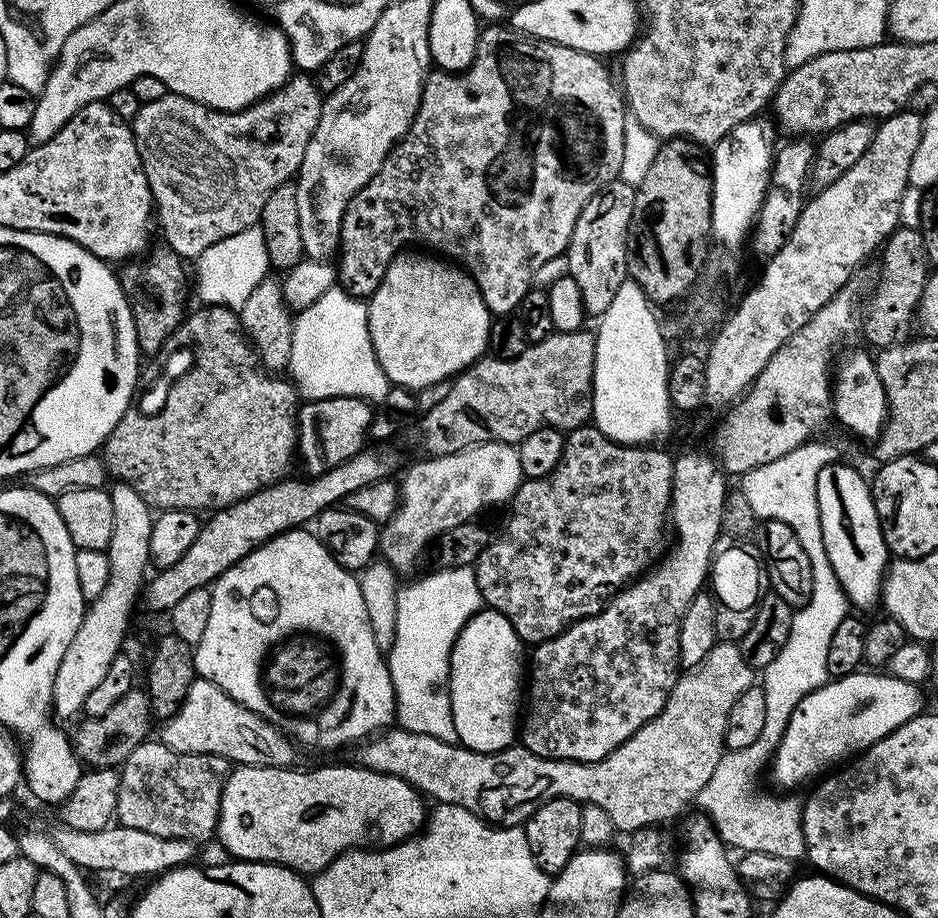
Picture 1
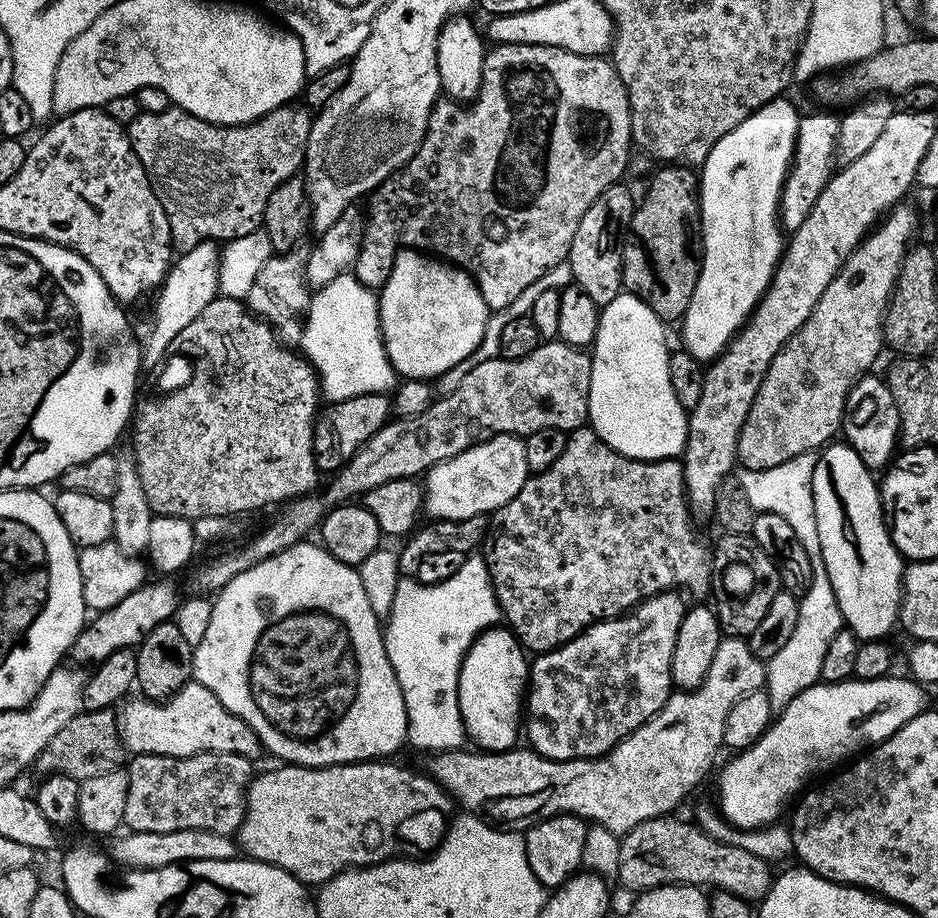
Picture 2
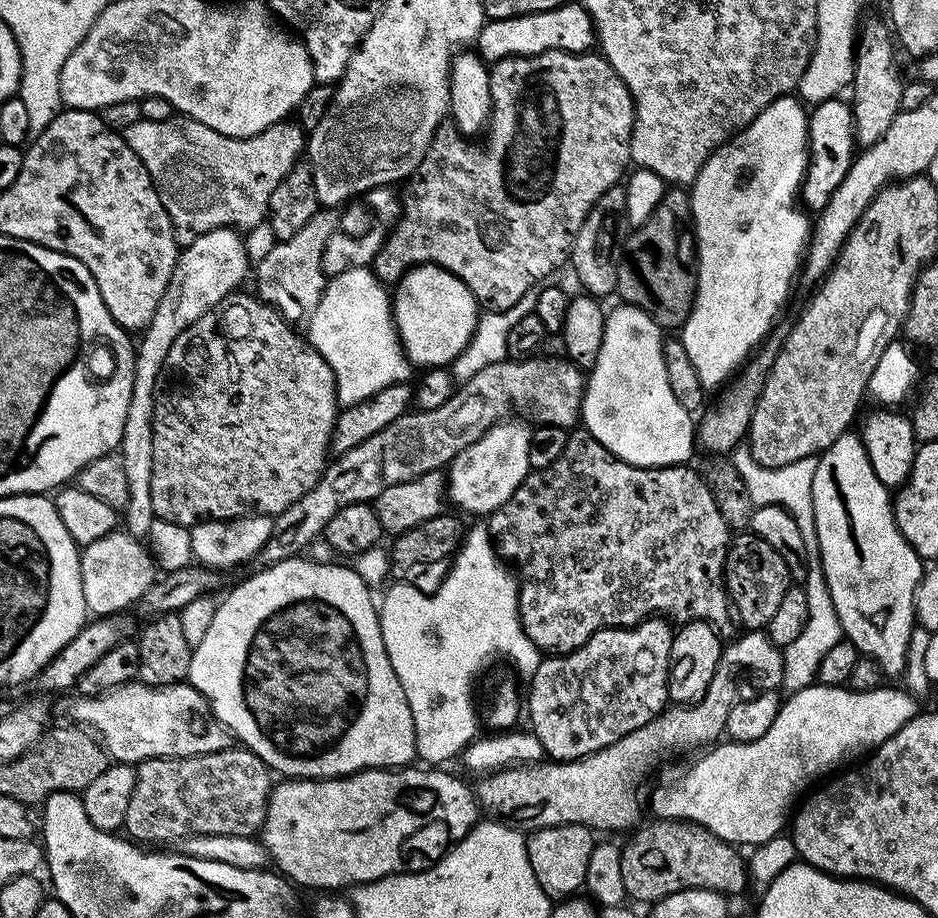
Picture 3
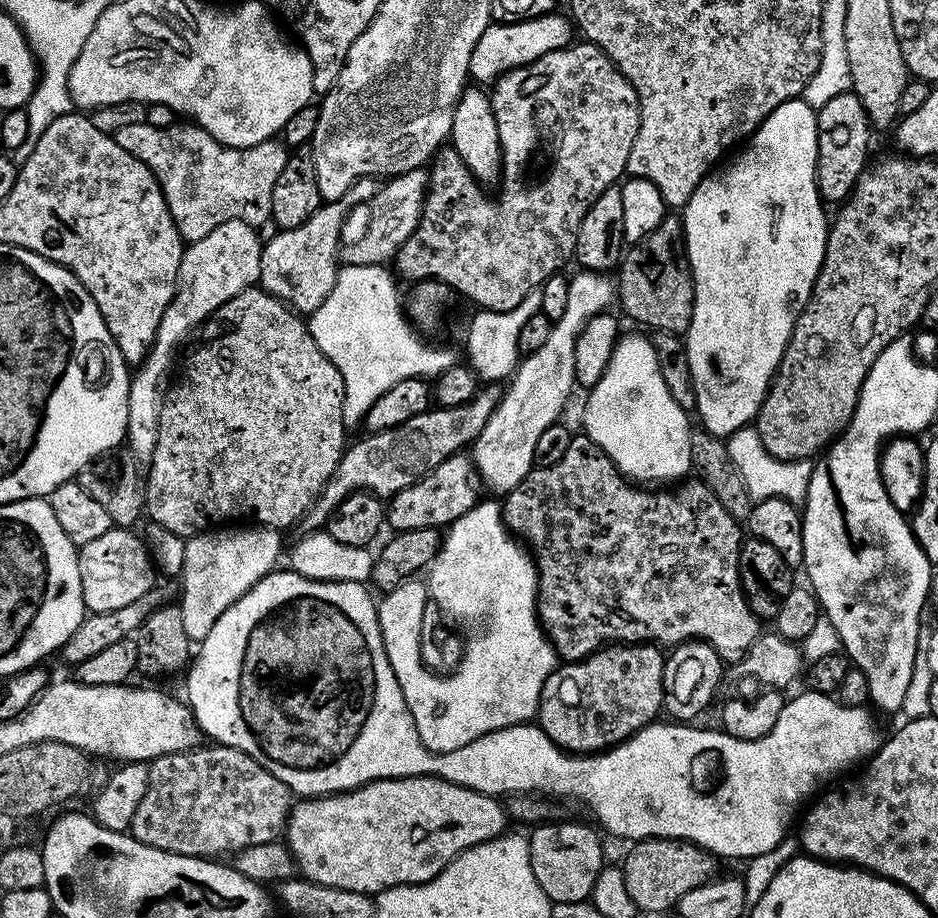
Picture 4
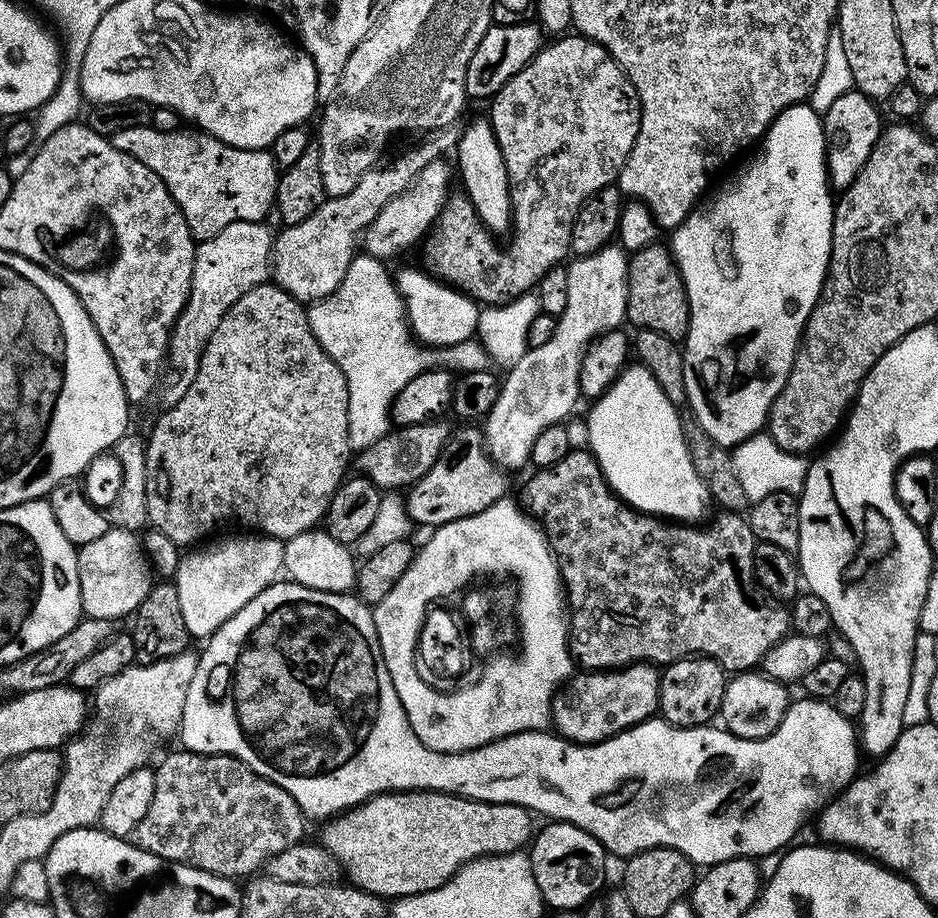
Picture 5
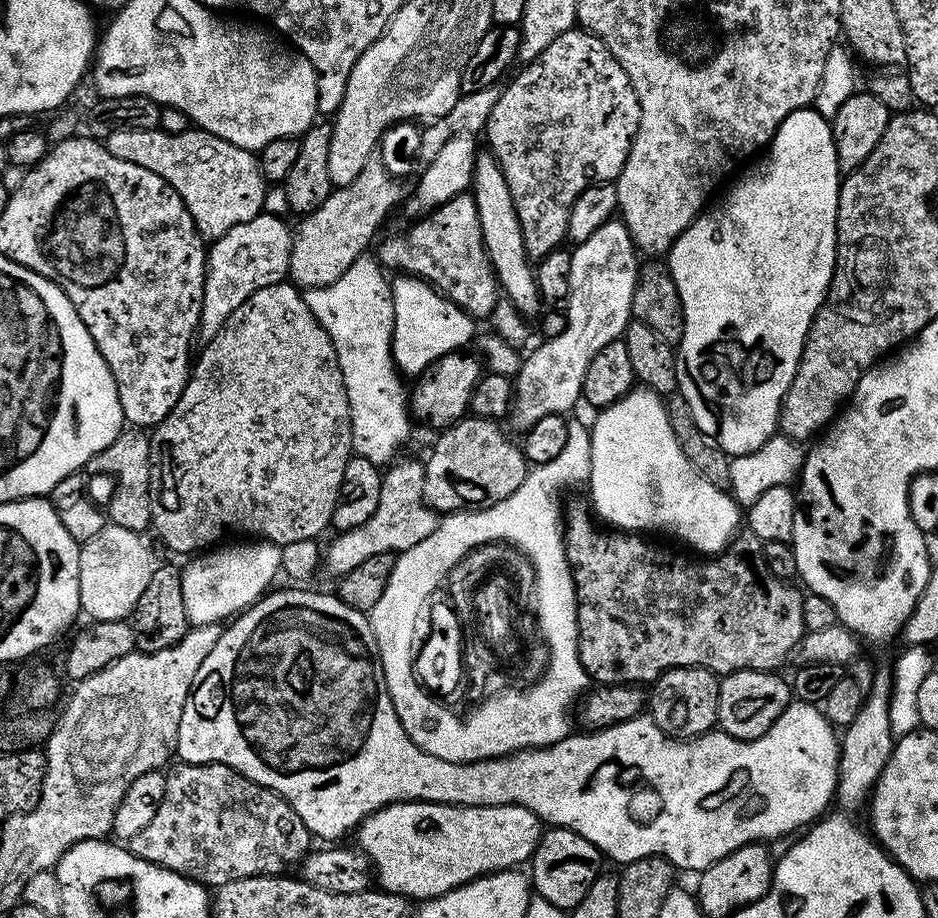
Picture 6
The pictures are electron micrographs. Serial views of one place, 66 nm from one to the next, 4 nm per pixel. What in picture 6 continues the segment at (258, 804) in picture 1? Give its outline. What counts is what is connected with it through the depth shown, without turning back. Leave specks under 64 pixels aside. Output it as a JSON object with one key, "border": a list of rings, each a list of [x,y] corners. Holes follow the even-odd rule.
{"border":[[[403,800],[387,804],[372,812],[355,829],[354,837],[360,843],[359,851],[366,857],[381,889],[393,892],[412,902],[433,900],[458,886],[493,872],[519,869],[531,861],[542,835],[542,822],[526,806],[466,806],[465,804],[439,804],[425,800]]]}

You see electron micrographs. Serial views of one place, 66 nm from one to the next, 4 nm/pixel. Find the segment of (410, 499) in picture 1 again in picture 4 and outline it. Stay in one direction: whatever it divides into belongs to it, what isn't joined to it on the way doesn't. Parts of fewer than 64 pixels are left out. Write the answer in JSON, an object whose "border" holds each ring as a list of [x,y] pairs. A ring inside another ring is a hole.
{"border":[[[580,270],[577,273],[576,277],[573,275],[568,281],[570,299],[566,301],[566,314],[562,314],[562,318],[558,318],[553,323],[549,340],[539,350],[534,350],[534,354],[523,357],[519,361],[518,367],[507,381],[507,384],[509,383],[508,389],[506,387],[503,389],[494,414],[490,414],[482,434],[471,445],[470,455],[475,475],[478,477],[479,483],[483,487],[485,484],[492,492],[507,494],[511,488],[518,486],[518,482],[522,482],[522,478],[526,478],[528,471],[534,467],[532,462],[534,442],[538,442],[538,438],[542,435],[542,430],[546,430],[546,426],[557,423],[561,419],[560,411],[563,410],[564,403],[567,402],[568,395],[571,394],[572,388],[574,389],[576,384],[574,378],[574,342],[584,323],[590,318],[594,318],[599,312],[605,311],[611,300],[613,303],[614,284],[613,281],[612,284],[608,281],[609,277],[605,273],[587,270]]]}

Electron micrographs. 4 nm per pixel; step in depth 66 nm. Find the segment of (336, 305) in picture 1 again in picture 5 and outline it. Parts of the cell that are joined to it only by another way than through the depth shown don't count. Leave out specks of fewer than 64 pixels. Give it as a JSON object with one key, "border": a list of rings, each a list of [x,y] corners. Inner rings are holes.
{"border":[[[357,254],[350,262],[350,270],[346,270],[346,278],[326,298],[307,305],[308,321],[312,333],[318,342],[338,362],[348,387],[348,447],[352,450],[368,448],[378,438],[382,438],[390,430],[390,413],[392,400],[418,374],[427,368],[456,369],[465,372],[487,372],[493,367],[493,359],[476,338],[463,340],[461,344],[451,346],[417,346],[410,339],[410,329],[406,319],[406,309],[400,293],[396,291],[393,273],[387,272],[385,261],[377,260],[367,254]]]}

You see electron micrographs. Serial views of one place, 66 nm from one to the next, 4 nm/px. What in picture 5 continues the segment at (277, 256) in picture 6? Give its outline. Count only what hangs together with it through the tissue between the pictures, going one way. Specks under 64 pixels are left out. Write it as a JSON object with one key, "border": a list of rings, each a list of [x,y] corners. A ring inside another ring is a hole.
{"border":[[[230,222],[226,230],[218,230],[214,238],[197,243],[194,258],[194,274],[190,278],[190,294],[182,314],[172,327],[172,337],[168,343],[168,358],[166,371],[162,376],[162,387],[158,392],[161,405],[172,408],[190,390],[190,382],[200,369],[200,359],[208,339],[214,334],[218,322],[246,294],[246,290],[254,290],[254,286],[265,283],[272,271],[272,241],[273,229],[267,228],[267,223]]]}

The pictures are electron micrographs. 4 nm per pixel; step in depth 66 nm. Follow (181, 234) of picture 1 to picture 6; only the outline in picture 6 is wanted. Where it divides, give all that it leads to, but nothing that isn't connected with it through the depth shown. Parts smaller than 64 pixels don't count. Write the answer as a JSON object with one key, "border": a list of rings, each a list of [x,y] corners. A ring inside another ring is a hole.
{"border":[[[131,128],[117,130],[104,141],[105,146],[114,154],[114,158],[123,158],[126,162],[134,162],[138,166],[146,166],[146,170],[154,170],[158,178],[162,178],[182,198],[186,210],[194,218],[196,228],[205,241],[211,242],[226,234],[234,226],[242,222],[250,222],[250,218],[259,216],[265,211],[264,188],[266,181],[260,172],[260,162],[255,151],[239,148],[214,134],[203,130],[189,130],[182,134],[166,134],[162,131],[147,132]]]}

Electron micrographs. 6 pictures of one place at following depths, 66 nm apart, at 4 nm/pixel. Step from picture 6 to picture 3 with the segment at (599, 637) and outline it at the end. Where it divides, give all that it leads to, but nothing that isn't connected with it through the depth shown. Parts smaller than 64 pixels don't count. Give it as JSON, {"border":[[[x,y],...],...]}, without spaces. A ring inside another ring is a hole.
{"border":[[[572,430],[568,433],[566,450],[550,466],[529,471],[528,476],[510,494],[510,498],[502,506],[491,509],[487,513],[486,527],[492,538],[497,556],[507,562],[514,569],[518,577],[518,595],[520,597],[520,625],[534,642],[534,646],[542,654],[549,656],[565,656],[578,646],[582,646],[598,630],[603,628],[633,628],[642,621],[666,614],[669,621],[677,625],[688,624],[692,620],[705,620],[707,624],[727,634],[734,625],[732,605],[728,599],[728,587],[724,584],[724,563],[728,546],[732,543],[733,533],[728,527],[726,518],[718,511],[718,502],[714,502],[714,494],[708,488],[707,479],[692,469],[691,463],[671,464],[661,468],[643,468],[634,466],[622,458],[618,458],[594,434],[587,430]]]}

